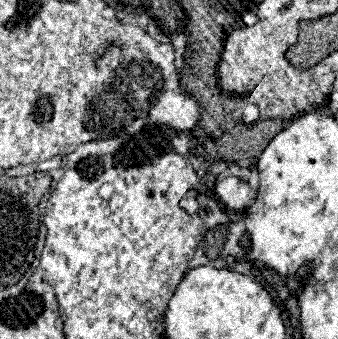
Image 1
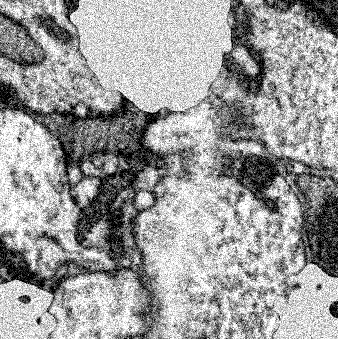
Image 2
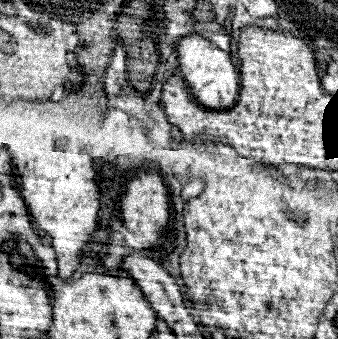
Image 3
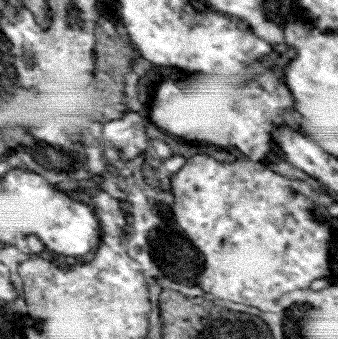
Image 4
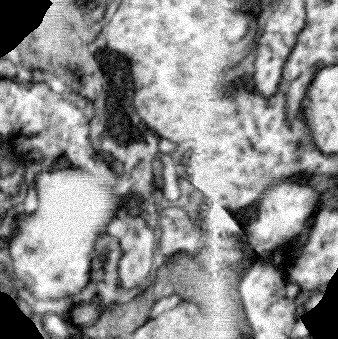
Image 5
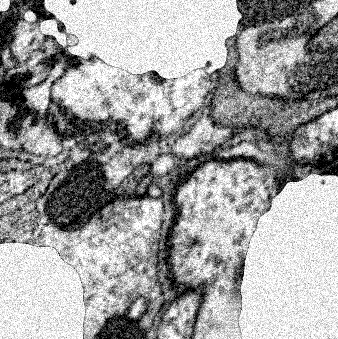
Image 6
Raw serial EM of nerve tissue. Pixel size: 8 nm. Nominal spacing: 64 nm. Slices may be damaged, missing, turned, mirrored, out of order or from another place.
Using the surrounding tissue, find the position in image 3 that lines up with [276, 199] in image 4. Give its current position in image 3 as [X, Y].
[231, 294]

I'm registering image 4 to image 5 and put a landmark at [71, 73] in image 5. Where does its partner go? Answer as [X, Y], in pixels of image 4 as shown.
[160, 319]

